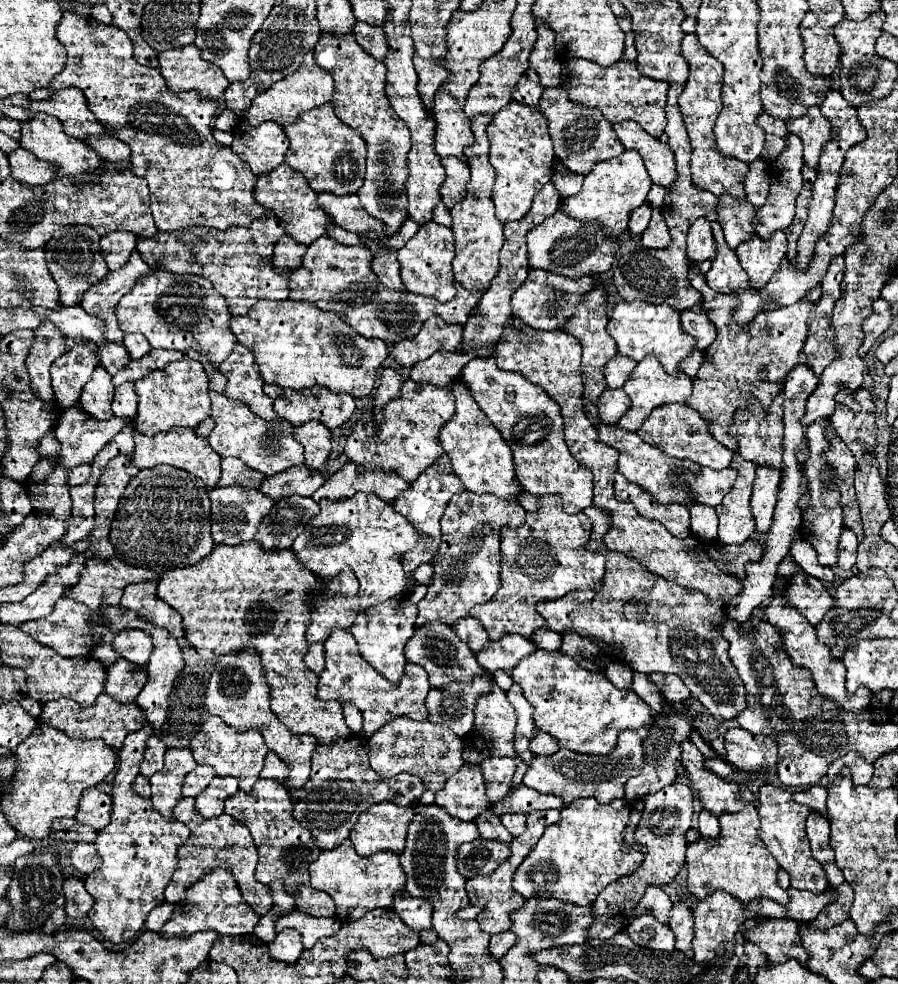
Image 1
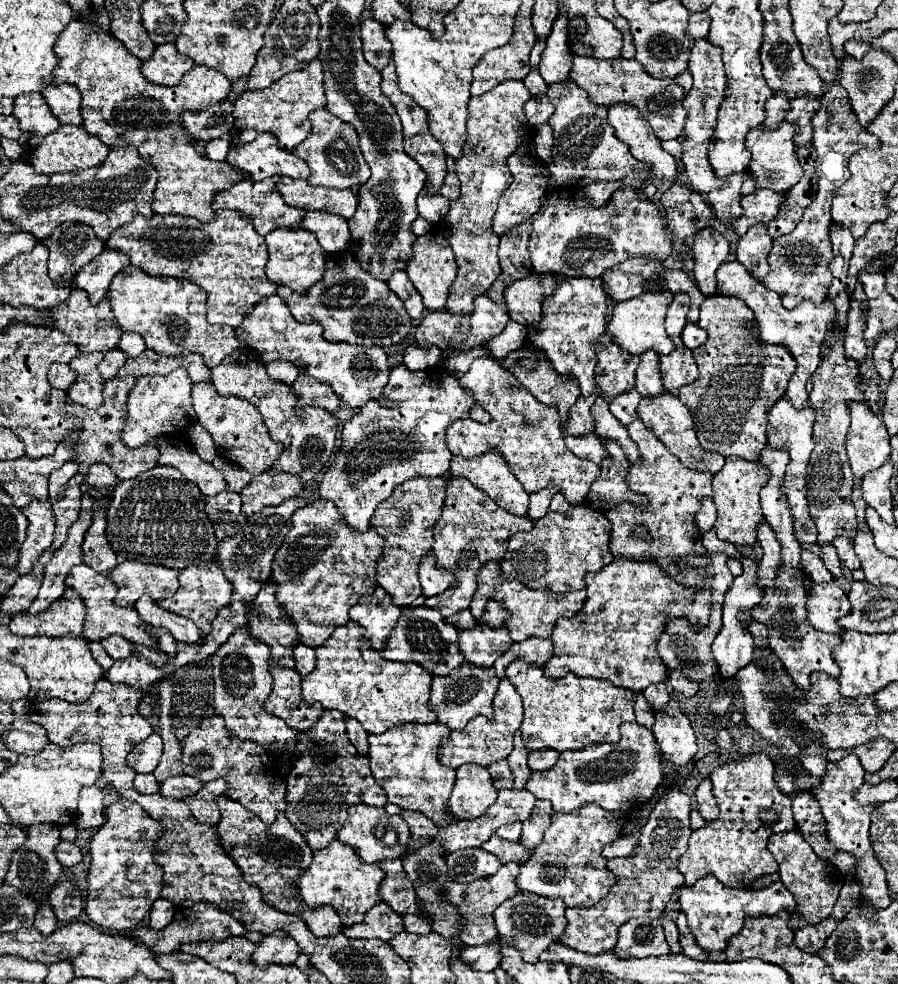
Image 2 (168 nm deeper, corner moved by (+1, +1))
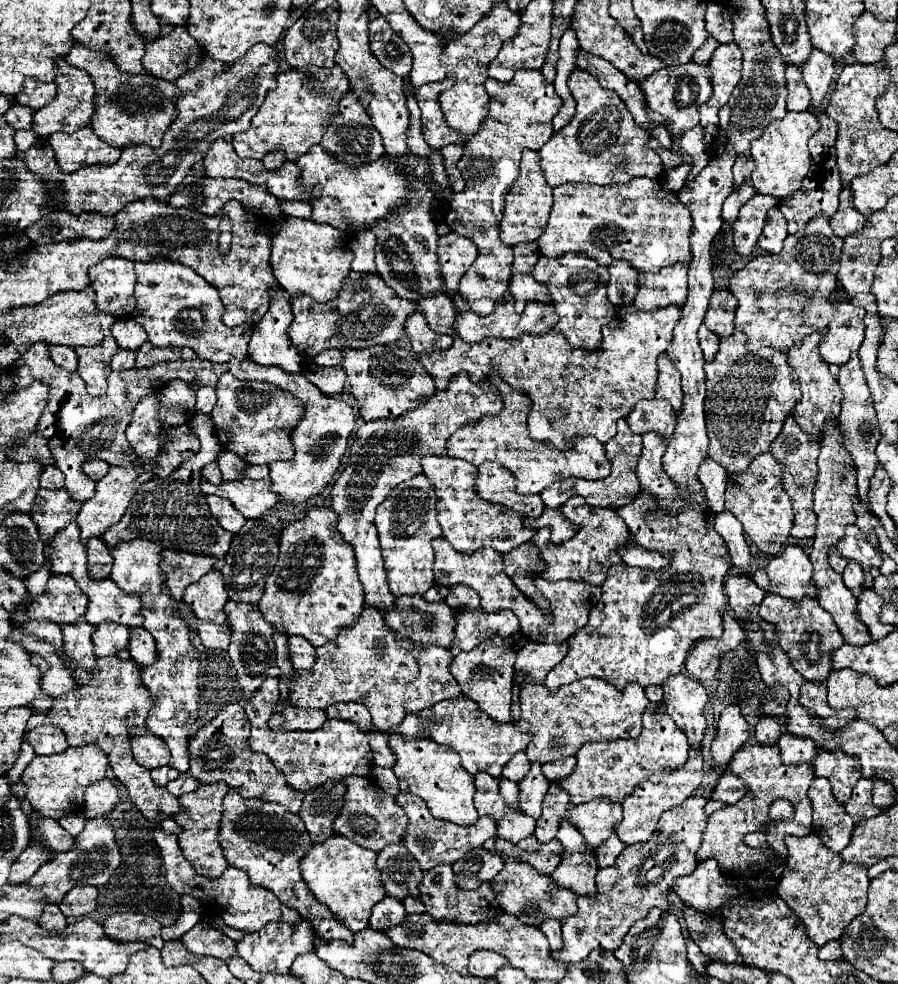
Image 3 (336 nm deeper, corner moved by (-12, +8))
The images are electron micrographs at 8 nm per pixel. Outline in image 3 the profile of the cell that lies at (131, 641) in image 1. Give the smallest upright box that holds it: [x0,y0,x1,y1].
[93,623,129,657]

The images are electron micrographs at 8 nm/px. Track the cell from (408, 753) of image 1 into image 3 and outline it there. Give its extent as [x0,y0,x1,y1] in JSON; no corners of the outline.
[389,735,479,825]

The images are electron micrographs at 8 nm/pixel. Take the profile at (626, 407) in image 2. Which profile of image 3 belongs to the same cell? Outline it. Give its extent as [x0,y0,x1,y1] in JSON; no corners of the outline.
[627,399,675,443]

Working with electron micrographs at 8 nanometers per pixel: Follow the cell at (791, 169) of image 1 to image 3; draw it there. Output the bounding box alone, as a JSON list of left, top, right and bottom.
[733,195,779,257]

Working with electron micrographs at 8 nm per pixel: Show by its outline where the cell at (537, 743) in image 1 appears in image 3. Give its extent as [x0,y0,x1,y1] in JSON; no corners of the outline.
[543,757,575,783]

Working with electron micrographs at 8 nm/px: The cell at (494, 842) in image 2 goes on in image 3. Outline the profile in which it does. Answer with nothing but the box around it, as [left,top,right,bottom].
[495,837,563,875]

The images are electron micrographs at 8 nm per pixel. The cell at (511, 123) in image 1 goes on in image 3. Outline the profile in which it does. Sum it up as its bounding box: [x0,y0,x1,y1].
[499,149,553,247]

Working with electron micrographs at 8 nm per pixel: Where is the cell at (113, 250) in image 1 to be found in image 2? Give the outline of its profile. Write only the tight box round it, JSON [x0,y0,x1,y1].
[76,248,130,304]

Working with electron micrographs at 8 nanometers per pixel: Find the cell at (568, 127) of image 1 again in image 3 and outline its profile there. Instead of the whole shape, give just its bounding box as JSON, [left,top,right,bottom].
[539,69,663,187]

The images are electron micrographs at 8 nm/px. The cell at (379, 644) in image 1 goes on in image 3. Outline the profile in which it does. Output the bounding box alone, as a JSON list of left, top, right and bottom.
[331,373,503,609]

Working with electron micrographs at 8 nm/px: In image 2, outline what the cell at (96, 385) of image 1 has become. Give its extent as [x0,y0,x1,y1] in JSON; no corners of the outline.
[68,352,104,410]

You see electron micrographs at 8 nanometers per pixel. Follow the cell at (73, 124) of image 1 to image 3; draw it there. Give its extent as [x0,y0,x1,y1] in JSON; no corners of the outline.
[31,59,95,137]

